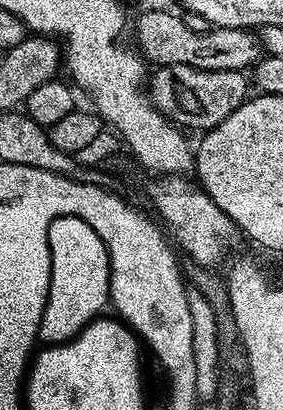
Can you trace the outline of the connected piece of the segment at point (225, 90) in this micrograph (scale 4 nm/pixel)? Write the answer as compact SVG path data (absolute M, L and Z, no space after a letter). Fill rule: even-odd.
M161 65L151 70L146 81L146 92L152 106L163 117L185 130L207 131L222 123L226 115L238 111L241 103L249 100L248 89L250 90L249 78L239 69L206 71L185 65Z

